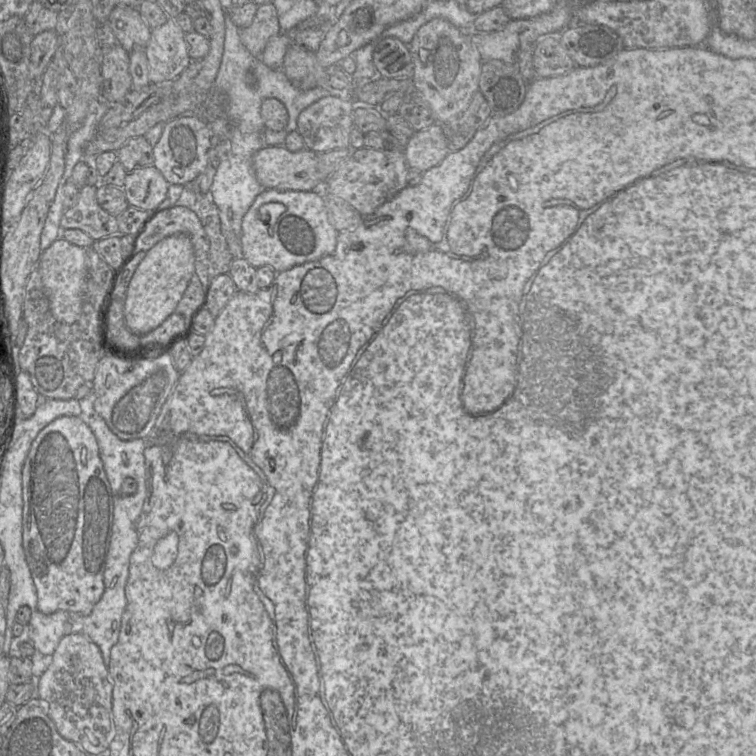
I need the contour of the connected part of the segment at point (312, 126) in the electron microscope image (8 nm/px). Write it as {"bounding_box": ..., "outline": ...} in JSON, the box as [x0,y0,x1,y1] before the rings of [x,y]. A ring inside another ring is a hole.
{"bounding_box":[296,96,353,154],"outline":[[[326,96],[300,113],[296,131],[303,137],[305,148],[320,154],[335,149],[350,148],[350,132],[353,126],[352,100]]]}

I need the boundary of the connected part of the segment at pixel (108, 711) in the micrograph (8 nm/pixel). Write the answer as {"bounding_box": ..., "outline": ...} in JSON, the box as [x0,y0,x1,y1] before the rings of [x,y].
{"bounding_box":[34,633,114,755],"outline":[[[82,633],[64,636],[52,662],[40,678],[34,678],[41,707],[53,720],[59,734],[81,746],[86,753],[99,755],[114,738],[112,682],[99,647]]]}

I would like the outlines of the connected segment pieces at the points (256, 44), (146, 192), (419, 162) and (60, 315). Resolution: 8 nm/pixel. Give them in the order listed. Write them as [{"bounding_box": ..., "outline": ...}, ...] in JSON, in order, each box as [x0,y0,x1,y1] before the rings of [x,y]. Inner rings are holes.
[{"bounding_box":[240,3,281,59],"outline":[[[273,3],[258,6],[250,26],[240,30],[240,40],[248,51],[261,59],[269,39],[281,33],[278,14]]]},{"bounding_box":[123,165,168,211],"outline":[[[150,165],[128,172],[123,190],[129,206],[155,211],[167,197],[168,186],[162,173]]]},{"bounding_box":[405,124,449,173],"outline":[[[441,124],[415,132],[405,147],[409,167],[422,173],[439,165],[449,153],[448,141]]]},{"bounding_box":[38,237,87,325],"outline":[[[62,237],[56,239],[41,253],[38,268],[46,289],[49,309],[54,318],[61,323],[71,325],[80,316],[85,297],[86,255],[87,248],[71,244]]]}]

